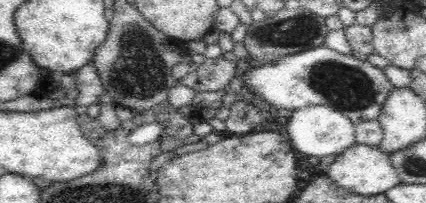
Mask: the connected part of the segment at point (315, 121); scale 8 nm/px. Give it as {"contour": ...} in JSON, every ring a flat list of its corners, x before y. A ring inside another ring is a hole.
{"contour":[[312,105,293,112,292,117,288,119,288,140,293,149,300,151,306,157,335,157,356,143,355,125,336,109,326,105]]}

